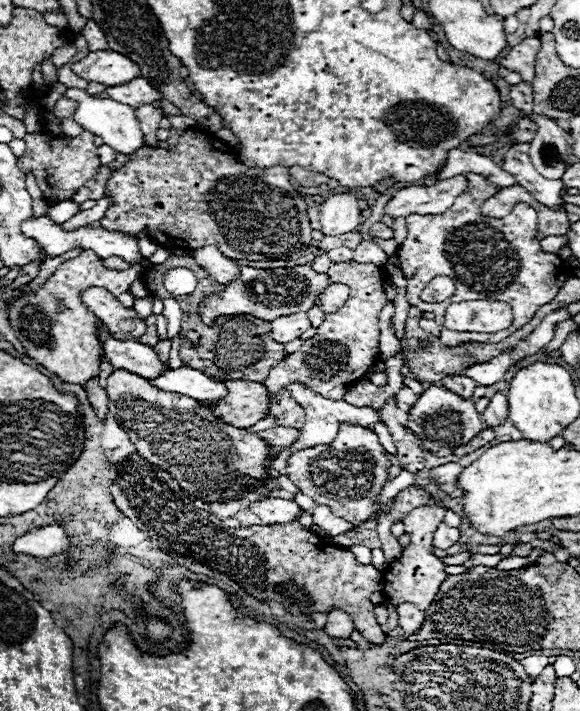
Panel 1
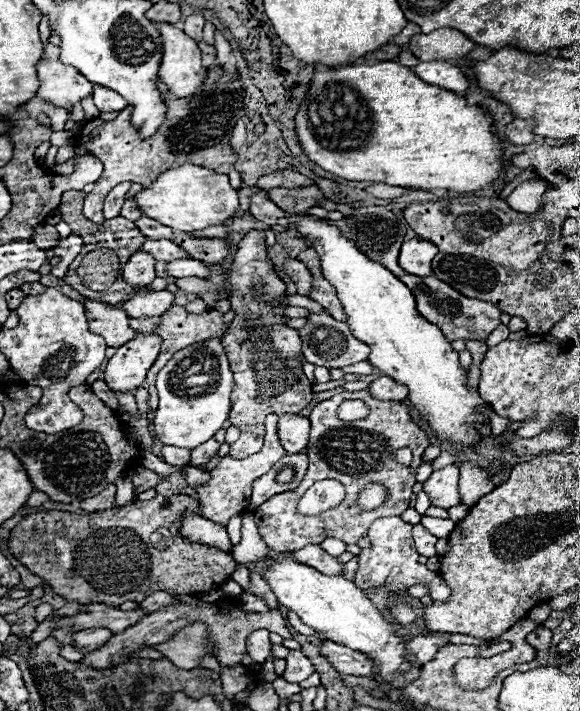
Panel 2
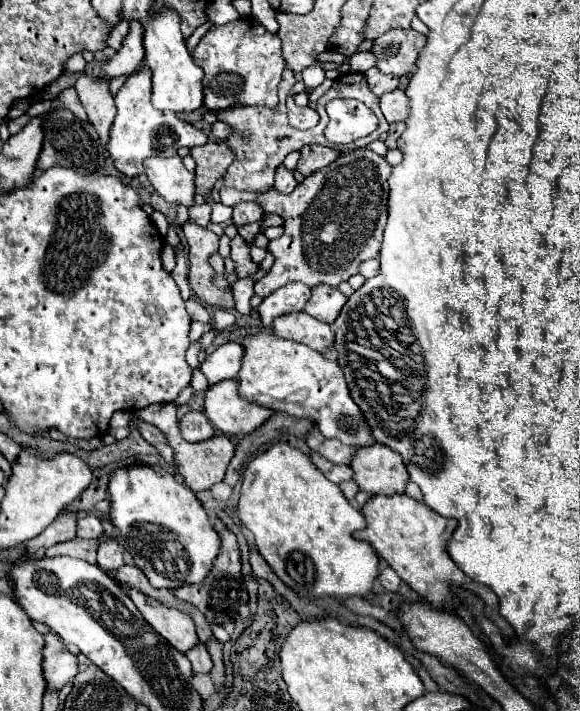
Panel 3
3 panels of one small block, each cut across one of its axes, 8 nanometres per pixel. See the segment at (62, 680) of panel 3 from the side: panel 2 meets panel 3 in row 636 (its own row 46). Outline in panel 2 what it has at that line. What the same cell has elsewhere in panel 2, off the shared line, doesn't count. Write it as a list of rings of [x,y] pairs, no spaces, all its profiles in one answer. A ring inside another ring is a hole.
[[[46,42],[44,48],[46,58],[36,66],[38,78],[42,80],[38,96],[62,108],[78,104],[82,98],[90,96],[94,84],[88,82],[74,66],[60,62],[60,46]]]

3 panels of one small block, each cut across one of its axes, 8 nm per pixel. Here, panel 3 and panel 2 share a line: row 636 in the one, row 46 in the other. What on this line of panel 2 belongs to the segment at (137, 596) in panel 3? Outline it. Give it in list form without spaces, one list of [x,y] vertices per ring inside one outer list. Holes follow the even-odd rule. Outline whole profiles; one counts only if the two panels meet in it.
[[[158,22],[164,42],[164,58],[160,66],[160,80],[176,98],[190,98],[204,90],[206,68],[200,60],[198,44],[182,30]]]

